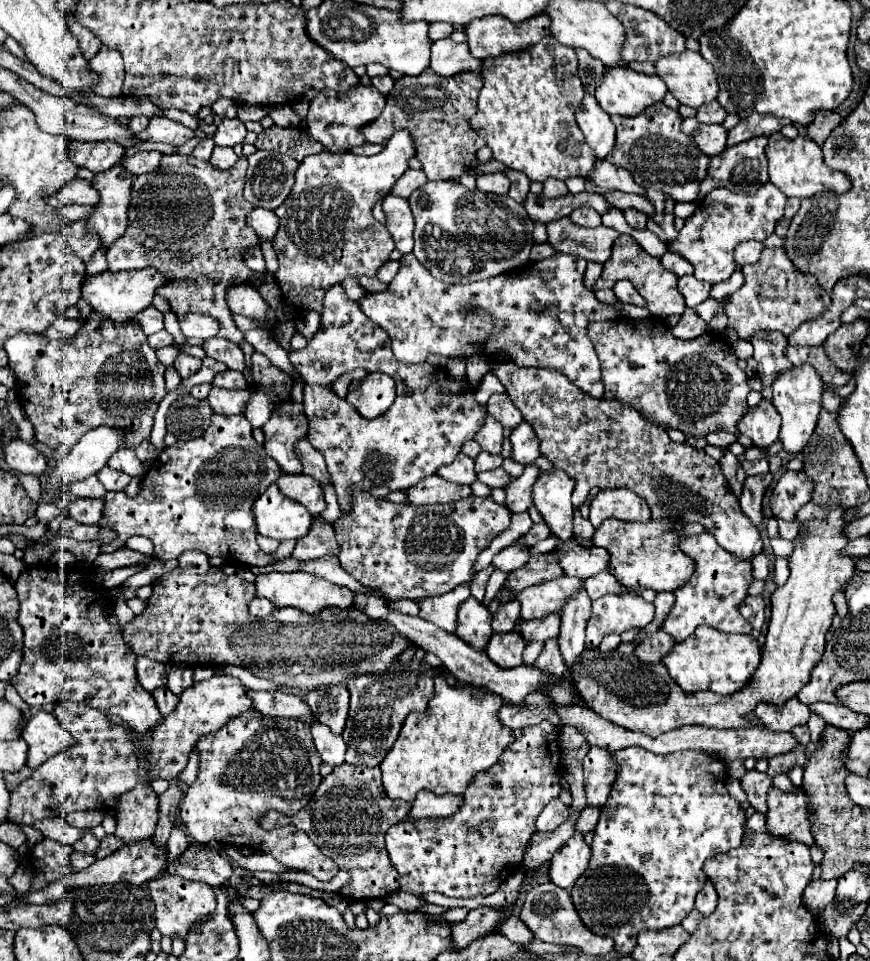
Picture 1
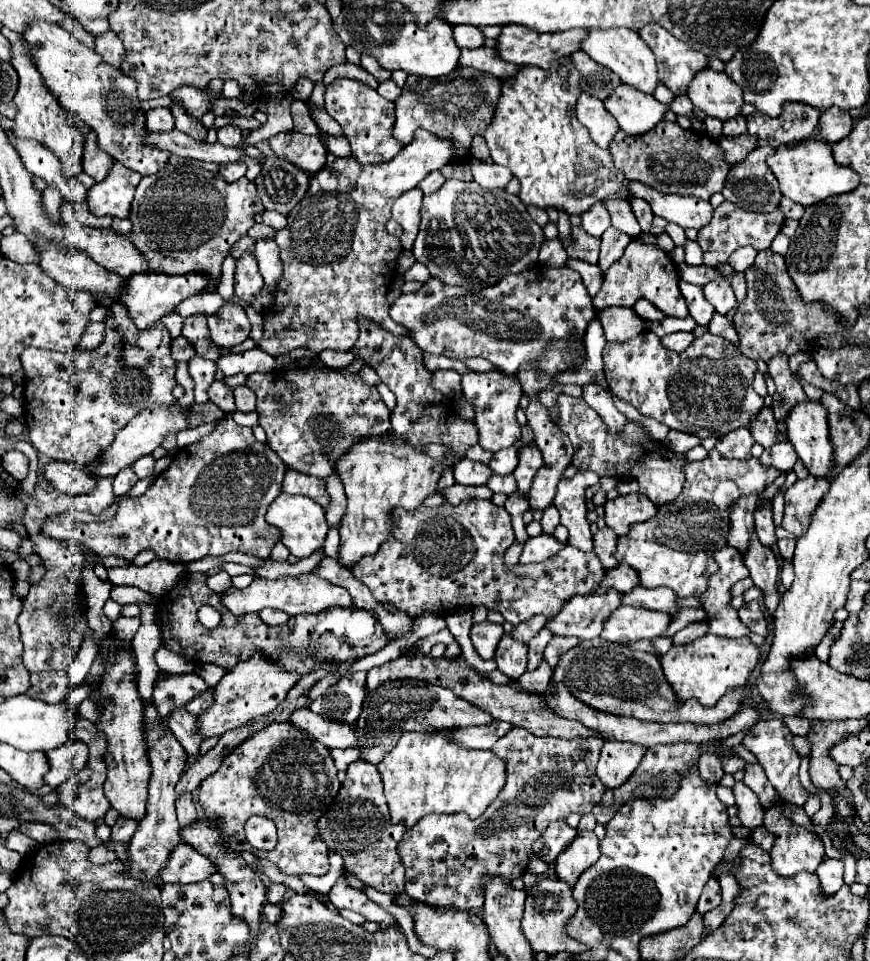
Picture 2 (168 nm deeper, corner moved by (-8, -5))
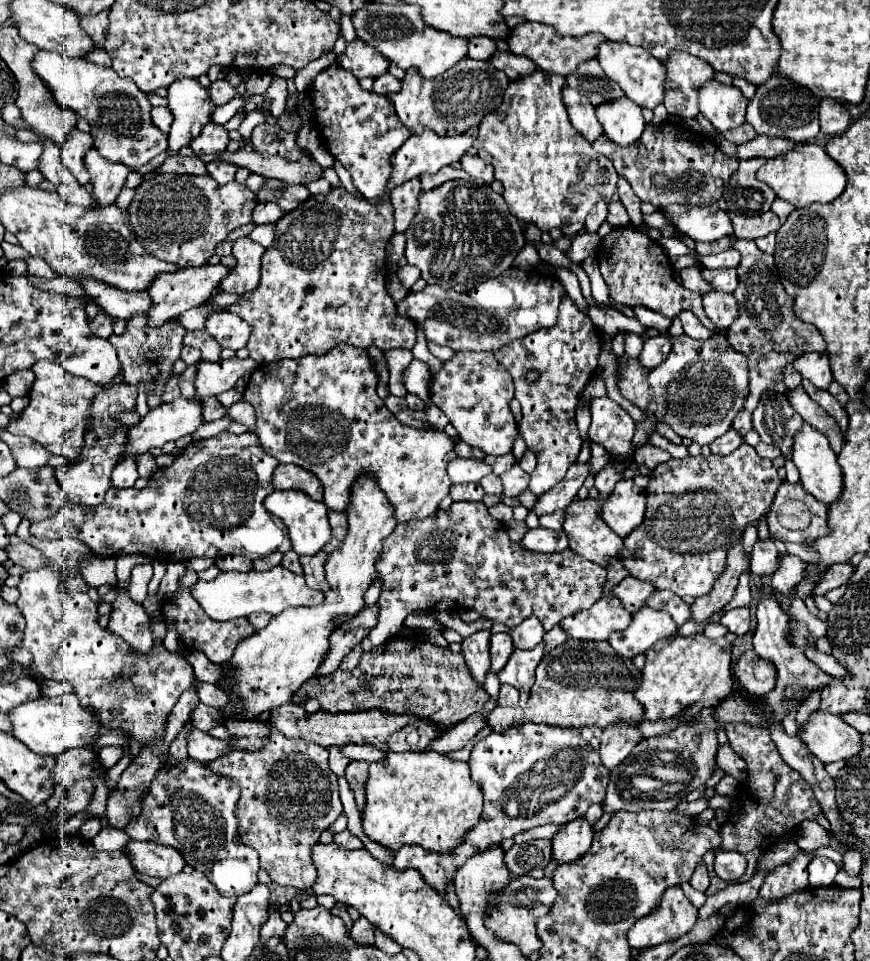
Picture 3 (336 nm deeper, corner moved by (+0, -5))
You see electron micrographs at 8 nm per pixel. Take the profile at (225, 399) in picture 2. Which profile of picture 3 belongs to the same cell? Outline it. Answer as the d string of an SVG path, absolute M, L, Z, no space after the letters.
M226 359L216 363L200 363L196 375L196 391L198 397L218 397L220 393L234 387L234 383L242 375L250 375L258 365L248 359Z

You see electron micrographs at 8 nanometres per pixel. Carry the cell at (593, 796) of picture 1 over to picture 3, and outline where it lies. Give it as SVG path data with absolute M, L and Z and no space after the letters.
M610 725L604 729L600 739L600 759L606 769L614 769L620 765L628 753L636 747L640 733L636 725Z

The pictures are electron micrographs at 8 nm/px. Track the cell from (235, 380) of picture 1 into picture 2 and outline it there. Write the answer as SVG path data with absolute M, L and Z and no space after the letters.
M246 385L234 389L234 397L236 397L236 409L238 409L238 411L250 413L250 411L256 409L256 395L254 395L254 391L248 389Z

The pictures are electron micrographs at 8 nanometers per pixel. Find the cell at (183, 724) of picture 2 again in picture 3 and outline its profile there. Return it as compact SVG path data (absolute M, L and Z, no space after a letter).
M190 729L188 733L188 755L200 763L208 763L226 755L228 747L230 745L226 741L218 741L200 729Z

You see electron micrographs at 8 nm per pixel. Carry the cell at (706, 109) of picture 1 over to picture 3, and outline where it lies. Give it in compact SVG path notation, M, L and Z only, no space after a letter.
M746 123L740 125L738 129L732 129L732 131L726 131L726 133L724 133L724 137L726 137L728 141L736 143L736 145L750 141L754 135L756 135L756 131L754 131L750 125L746 125Z

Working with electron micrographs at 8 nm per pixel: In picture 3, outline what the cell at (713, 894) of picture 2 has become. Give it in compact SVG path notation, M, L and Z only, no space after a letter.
M702 863L696 867L696 873L692 875L690 885L692 885L694 889L702 891L702 893L706 893L706 891L708 891L708 885L710 885L710 881L708 881L708 871L706 871L706 867L704 867Z

